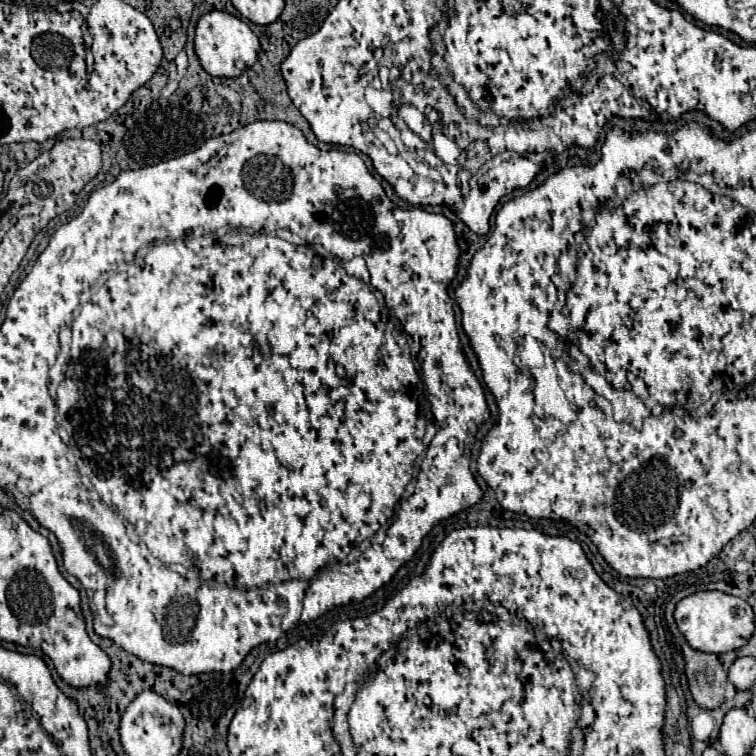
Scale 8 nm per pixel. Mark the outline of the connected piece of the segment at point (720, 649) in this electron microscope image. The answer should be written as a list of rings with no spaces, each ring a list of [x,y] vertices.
[[[697,591],[677,603],[675,621],[687,643],[703,653],[727,653],[739,649],[753,635],[755,613],[753,607],[741,597],[721,591]]]

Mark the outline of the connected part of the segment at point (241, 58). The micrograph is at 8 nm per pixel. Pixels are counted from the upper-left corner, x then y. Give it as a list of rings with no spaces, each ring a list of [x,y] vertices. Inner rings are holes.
[[[211,11],[203,15],[195,29],[195,53],[203,69],[213,77],[239,77],[257,61],[259,39],[247,23],[225,11]]]

